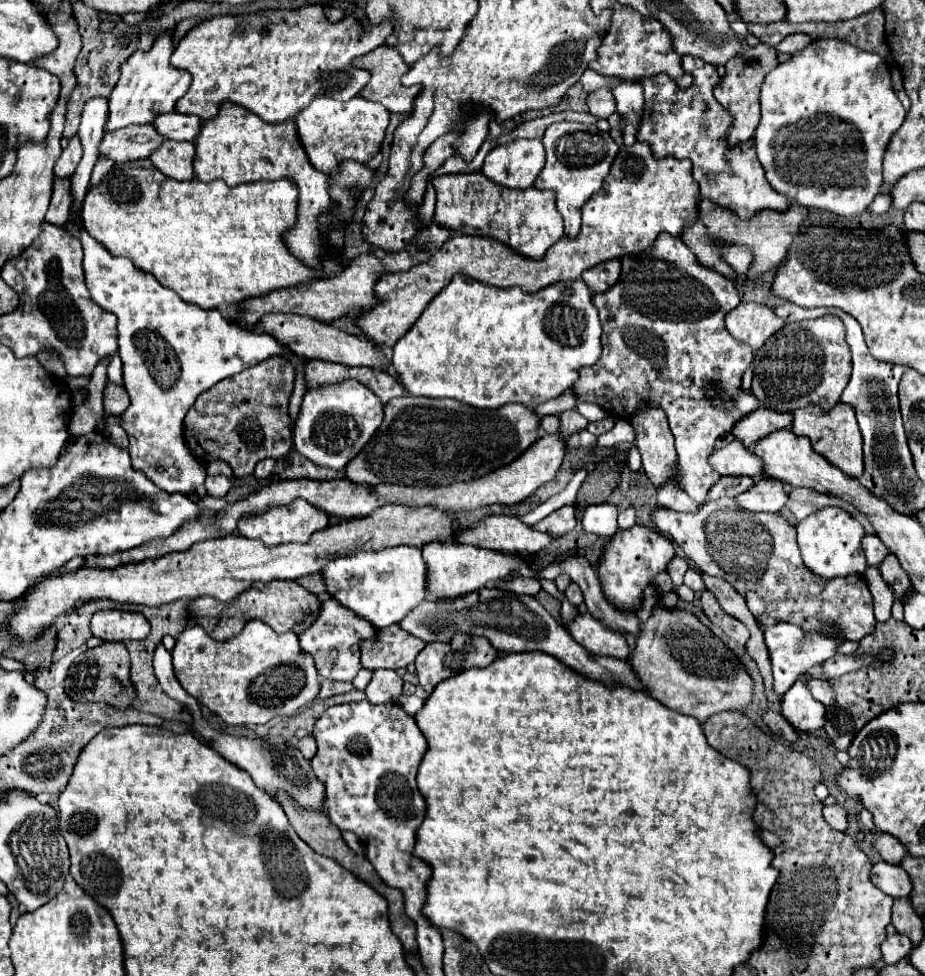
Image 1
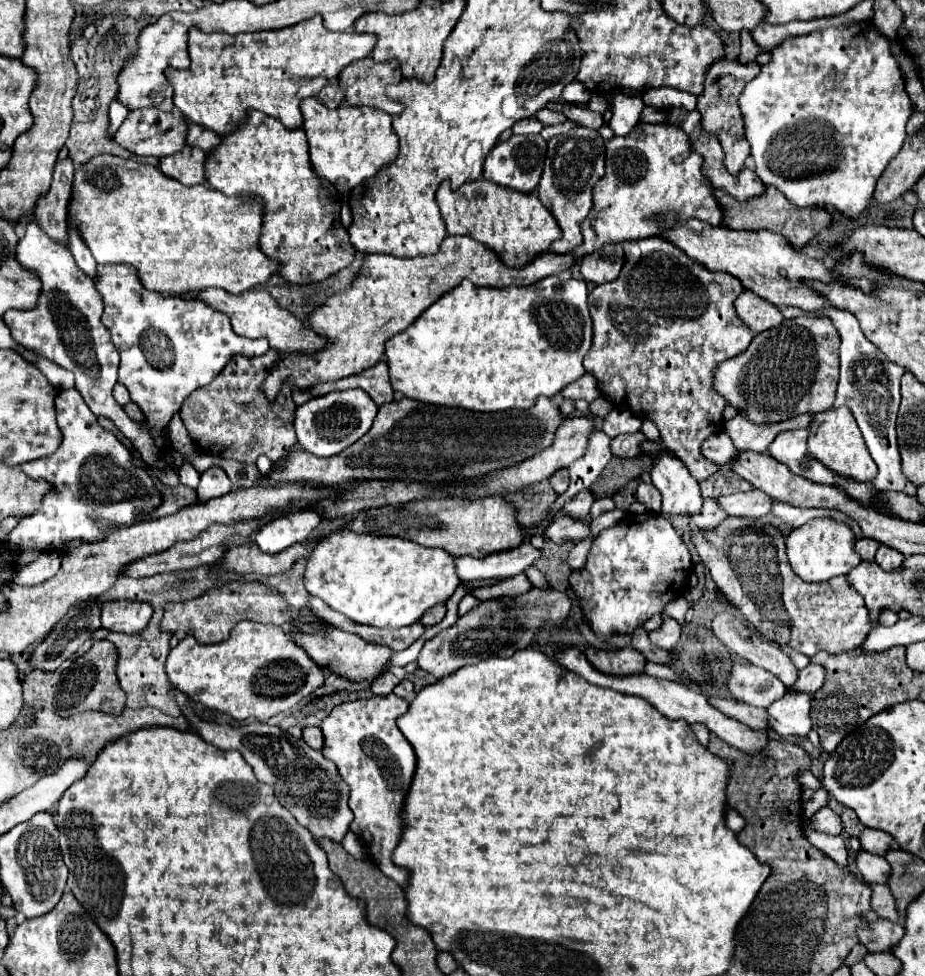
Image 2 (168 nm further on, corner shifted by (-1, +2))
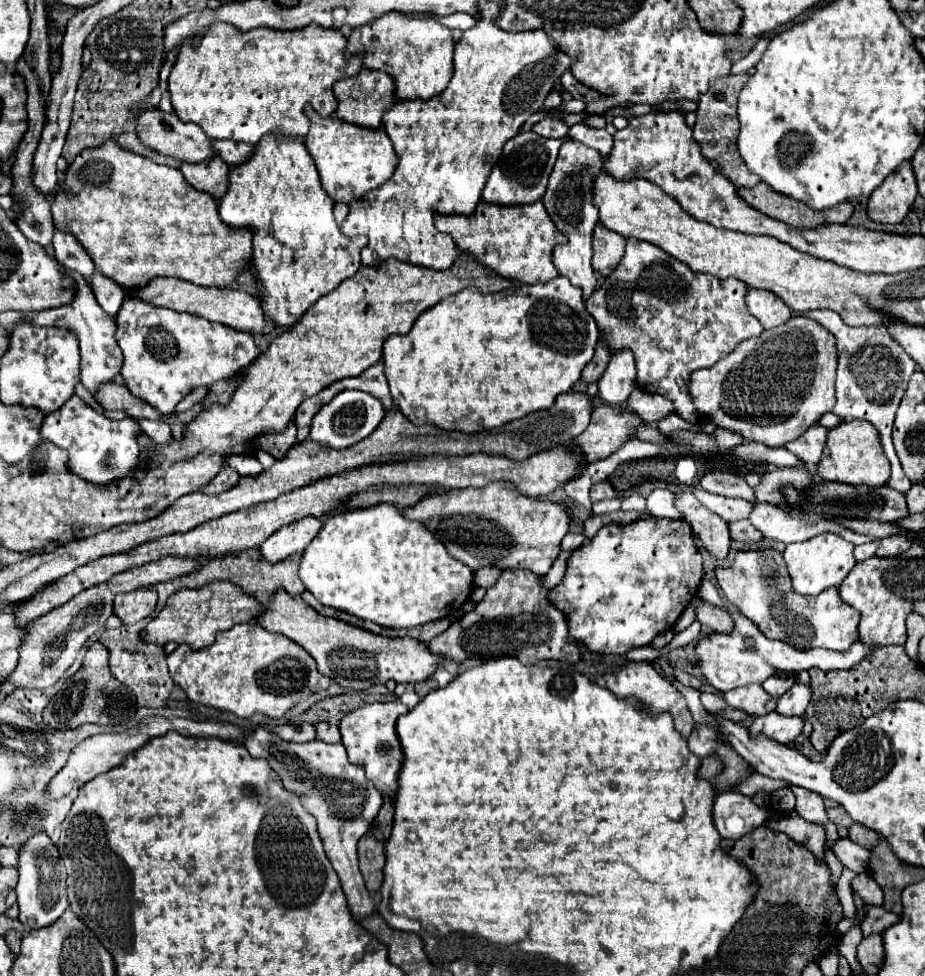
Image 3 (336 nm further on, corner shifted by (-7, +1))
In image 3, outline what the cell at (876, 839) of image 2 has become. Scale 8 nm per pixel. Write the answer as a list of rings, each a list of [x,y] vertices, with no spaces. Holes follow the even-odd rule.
[[[852,824],[852,826],[848,828],[848,838],[850,838],[852,842],[862,844],[864,848],[868,848],[868,850],[870,850],[870,848],[876,844],[878,834],[876,834],[874,830],[870,830],[870,828],[866,828],[866,826],[862,826],[862,824]]]

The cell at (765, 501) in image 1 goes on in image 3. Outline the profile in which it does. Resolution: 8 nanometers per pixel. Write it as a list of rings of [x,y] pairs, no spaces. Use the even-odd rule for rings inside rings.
[[[694,486],[692,494],[714,514],[718,514],[720,518],[724,518],[726,522],[734,522],[734,520],[742,520],[748,518],[748,514],[754,508],[754,502],[746,502],[740,498],[724,498],[724,496],[714,496],[706,490],[702,490],[702,486]]]

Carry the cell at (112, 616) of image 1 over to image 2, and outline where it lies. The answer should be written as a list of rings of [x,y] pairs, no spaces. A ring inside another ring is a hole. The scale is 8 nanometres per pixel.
[[[106,601],[102,603],[102,627],[108,631],[136,635],[152,619],[152,607],[144,601]]]

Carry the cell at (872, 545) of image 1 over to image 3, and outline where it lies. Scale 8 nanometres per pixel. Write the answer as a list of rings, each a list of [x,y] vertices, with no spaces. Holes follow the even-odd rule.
[[[868,542],[868,544],[862,544],[862,546],[856,546],[854,548],[854,558],[860,562],[860,560],[866,560],[866,558],[872,558],[876,554],[876,548],[878,548],[878,542]]]

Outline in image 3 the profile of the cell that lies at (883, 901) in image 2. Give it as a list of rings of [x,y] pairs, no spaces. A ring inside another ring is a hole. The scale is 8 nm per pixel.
[[[866,872],[854,876],[854,880],[852,880],[852,890],[854,890],[854,894],[858,894],[858,896],[864,900],[864,904],[882,906],[882,902],[884,902],[882,890],[880,890],[878,884],[874,882],[874,878],[872,878],[870,874],[866,874]]]

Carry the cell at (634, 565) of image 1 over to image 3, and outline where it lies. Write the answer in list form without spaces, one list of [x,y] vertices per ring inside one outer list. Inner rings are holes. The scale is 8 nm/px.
[[[644,516],[632,524],[626,524],[626,526],[620,526],[620,524],[614,524],[614,526],[604,526],[592,540],[586,540],[580,548],[576,548],[572,552],[572,556],[568,558],[566,562],[566,572],[564,572],[564,578],[558,586],[550,588],[550,604],[554,604],[558,610],[566,612],[566,622],[570,626],[570,638],[574,638],[574,642],[582,642],[584,646],[588,646],[590,652],[594,654],[626,654],[628,650],[632,648],[642,648],[642,646],[648,646],[654,636],[670,630],[676,620],[680,618],[680,614],[686,610],[686,606],[690,604],[690,600],[696,596],[698,588],[700,588],[700,582],[702,582],[702,556],[694,544],[694,536],[692,536],[692,528],[686,520],[668,520],[668,518],[656,518],[656,516]]]

